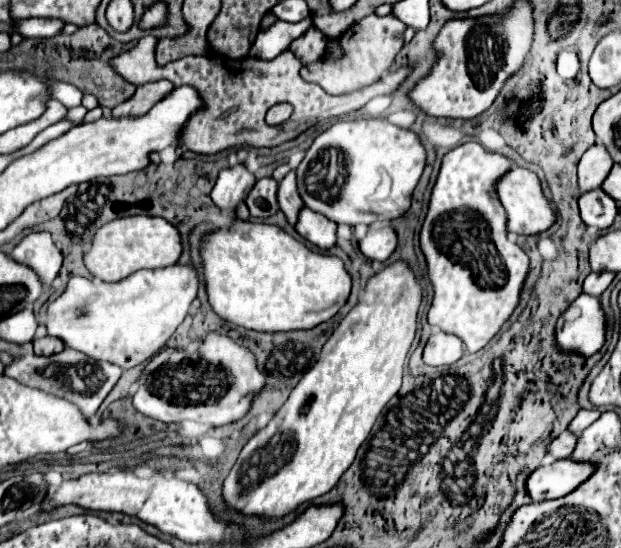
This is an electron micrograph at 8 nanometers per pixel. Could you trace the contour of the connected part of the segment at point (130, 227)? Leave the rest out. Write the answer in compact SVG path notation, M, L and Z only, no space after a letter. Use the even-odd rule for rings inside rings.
M144 214L122 216L106 222L100 230L96 230L90 250L84 252L84 266L94 278L112 282L122 280L124 276L142 268L164 268L176 264L180 252L180 234L168 220Z

